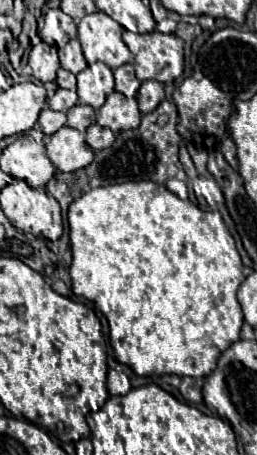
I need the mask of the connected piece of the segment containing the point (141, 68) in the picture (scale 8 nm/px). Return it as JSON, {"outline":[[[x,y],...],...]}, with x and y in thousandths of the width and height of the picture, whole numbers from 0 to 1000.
{"outline":[[[479,70],[479,92],[518,114],[533,171],[673,180],[712,158],[712,88],[681,75]]]}

